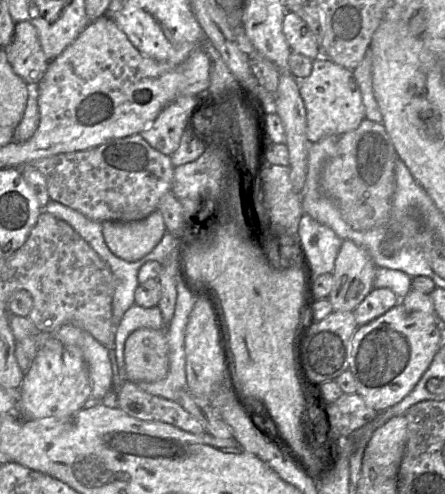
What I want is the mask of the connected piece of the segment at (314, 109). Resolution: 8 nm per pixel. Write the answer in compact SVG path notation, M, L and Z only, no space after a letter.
M320 55L313 60L312 71L300 80L300 95L306 109L306 134L311 143L331 135L340 136L356 129L364 120L365 107L353 70Z

